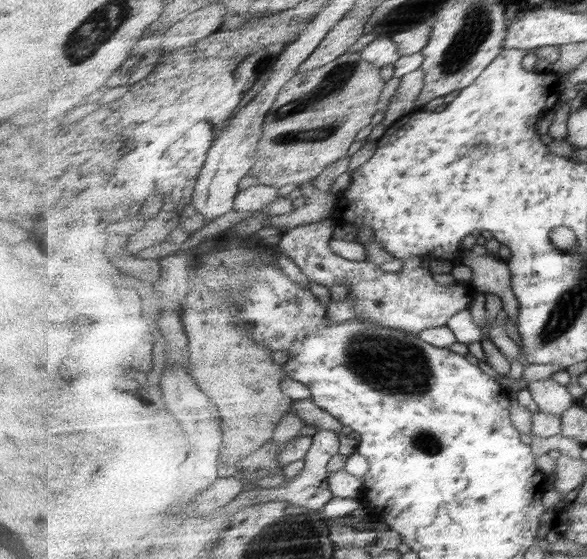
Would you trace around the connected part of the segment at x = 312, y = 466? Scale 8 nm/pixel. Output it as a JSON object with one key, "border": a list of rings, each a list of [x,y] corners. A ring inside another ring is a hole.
{"border":[[[320,431],[313,437],[313,445],[304,457],[305,467],[303,471],[296,475],[294,478],[285,479],[281,484],[275,486],[275,489],[259,488],[253,493],[257,493],[259,497],[261,495],[269,495],[271,499],[281,499],[283,502],[291,502],[297,507],[303,507],[306,510],[322,511],[323,508],[334,498],[331,491],[331,484],[329,484],[329,473],[327,473],[327,465],[329,465],[329,459],[335,457],[339,453],[339,435],[337,431]]]}

